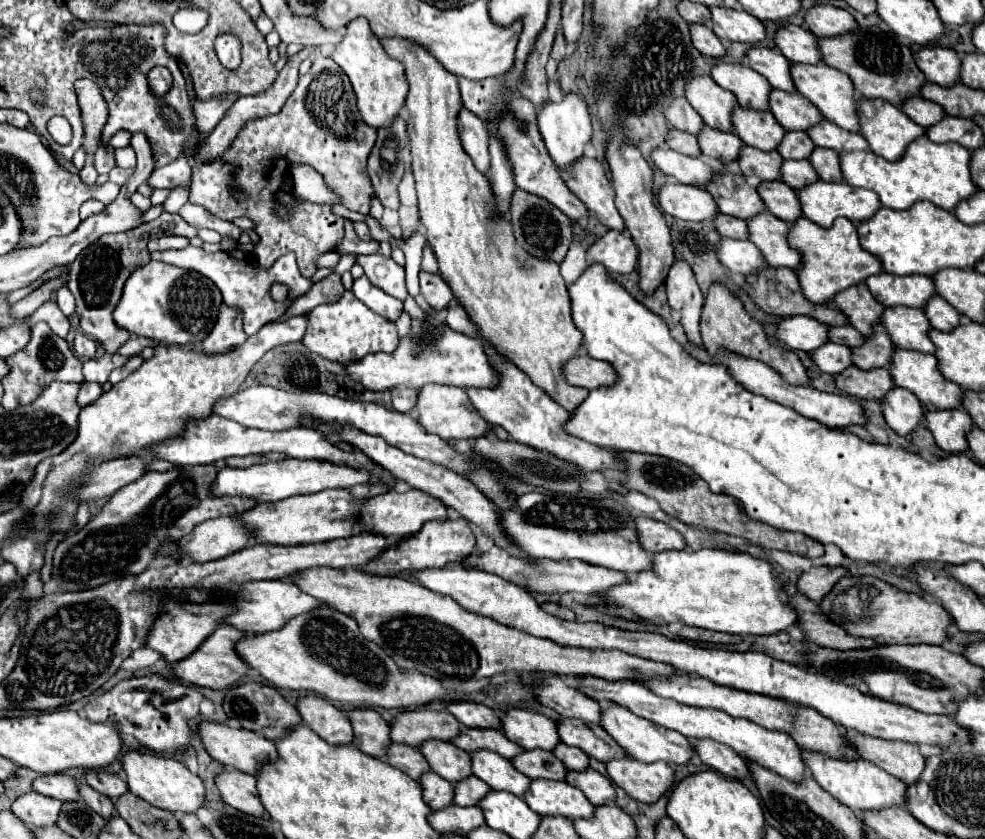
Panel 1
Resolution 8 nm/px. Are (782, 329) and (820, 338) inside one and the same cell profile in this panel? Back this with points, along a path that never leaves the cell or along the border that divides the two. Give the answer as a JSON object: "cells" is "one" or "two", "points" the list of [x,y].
{"cells":"one","points":[[815,336]]}

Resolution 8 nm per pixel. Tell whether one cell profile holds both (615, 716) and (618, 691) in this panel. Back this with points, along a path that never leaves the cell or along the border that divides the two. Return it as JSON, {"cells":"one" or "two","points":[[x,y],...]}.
{"cells":"two","points":[[602,704],[614,703],[627,708],[633,712],[633,715],[651,720],[661,727],[679,732],[691,741]]}

